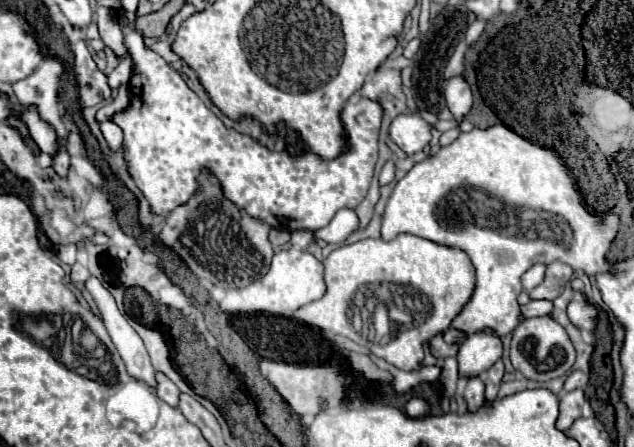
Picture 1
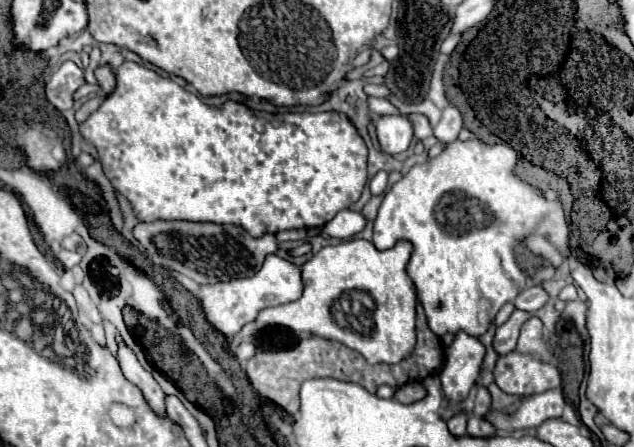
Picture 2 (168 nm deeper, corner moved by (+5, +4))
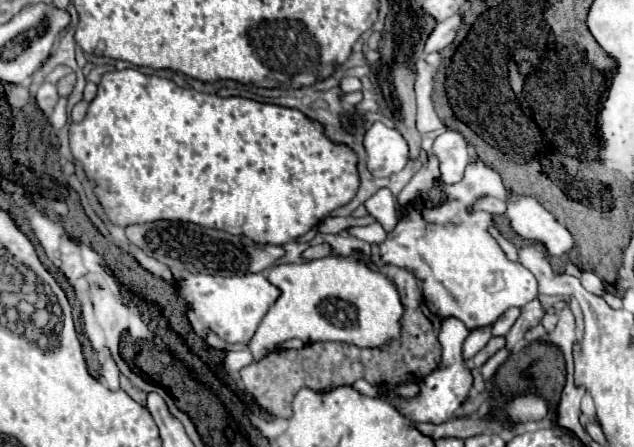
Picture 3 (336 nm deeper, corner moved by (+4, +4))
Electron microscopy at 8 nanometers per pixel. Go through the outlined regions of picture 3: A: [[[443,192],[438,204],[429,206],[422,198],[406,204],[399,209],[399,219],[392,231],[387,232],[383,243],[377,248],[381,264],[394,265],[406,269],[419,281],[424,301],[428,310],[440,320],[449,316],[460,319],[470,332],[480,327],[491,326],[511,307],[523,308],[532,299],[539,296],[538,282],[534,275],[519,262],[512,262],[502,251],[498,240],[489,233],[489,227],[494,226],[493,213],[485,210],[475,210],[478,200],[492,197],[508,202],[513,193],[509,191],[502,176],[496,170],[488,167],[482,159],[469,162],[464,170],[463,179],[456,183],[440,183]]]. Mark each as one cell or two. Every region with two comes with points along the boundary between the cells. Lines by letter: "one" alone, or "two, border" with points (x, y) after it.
A: one

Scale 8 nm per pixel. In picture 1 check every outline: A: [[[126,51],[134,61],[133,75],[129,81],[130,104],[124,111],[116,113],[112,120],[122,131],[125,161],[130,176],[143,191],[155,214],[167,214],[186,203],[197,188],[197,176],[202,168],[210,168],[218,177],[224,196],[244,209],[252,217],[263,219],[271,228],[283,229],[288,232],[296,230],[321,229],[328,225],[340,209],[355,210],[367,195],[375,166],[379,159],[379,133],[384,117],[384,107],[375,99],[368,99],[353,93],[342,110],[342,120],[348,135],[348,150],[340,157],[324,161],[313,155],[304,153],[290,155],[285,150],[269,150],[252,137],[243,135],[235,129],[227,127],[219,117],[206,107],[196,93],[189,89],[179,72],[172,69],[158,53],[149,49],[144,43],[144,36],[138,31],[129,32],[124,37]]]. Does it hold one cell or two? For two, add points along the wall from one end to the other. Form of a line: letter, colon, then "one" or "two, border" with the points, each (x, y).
A: one

